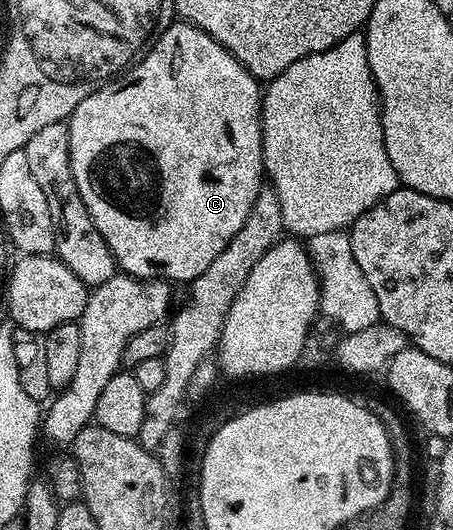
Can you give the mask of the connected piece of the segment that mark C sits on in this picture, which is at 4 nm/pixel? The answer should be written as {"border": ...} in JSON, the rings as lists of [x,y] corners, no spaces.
{"border":[[[175,22],[160,34],[160,38],[151,44],[148,51],[133,66],[126,69],[121,76],[96,90],[76,110],[68,121],[70,125],[70,169],[76,182],[76,190],[80,190],[80,198],[84,198],[84,206],[88,206],[88,214],[92,214],[92,222],[96,230],[108,242],[108,250],[112,250],[114,263],[127,276],[136,276],[140,280],[183,280],[189,282],[196,279],[216,258],[220,258],[220,250],[236,238],[236,230],[244,226],[244,218],[248,218],[248,210],[252,210],[252,202],[260,194],[264,186],[264,169],[262,166],[262,92],[259,81],[238,61],[231,52],[224,50],[220,42],[212,39],[207,32],[200,30],[195,24]]]}

